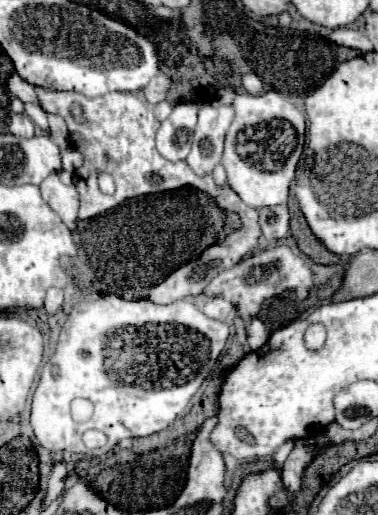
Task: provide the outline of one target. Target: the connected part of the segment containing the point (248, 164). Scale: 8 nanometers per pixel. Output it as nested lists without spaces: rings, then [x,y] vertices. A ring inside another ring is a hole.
[[[248,92],[238,94],[232,102],[234,108],[234,120],[226,132],[226,144],[224,144],[224,158],[222,166],[228,174],[230,188],[252,208],[260,206],[274,206],[274,204],[286,204],[290,182],[294,178],[296,164],[300,160],[302,148],[304,148],[304,132],[306,132],[306,116],[290,104],[286,98],[282,98],[278,92],[264,92],[258,96],[252,96]]]

